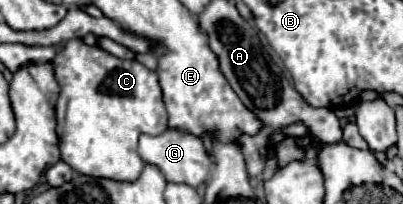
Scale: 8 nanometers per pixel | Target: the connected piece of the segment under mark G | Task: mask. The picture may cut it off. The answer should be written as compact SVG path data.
M167 128L163 134L151 136L151 134L141 134L139 138L139 156L143 158L145 164L155 164L167 178L167 182L177 182L177 184L189 184L197 188L203 184L209 176L209 170L213 166L213 160L209 152L203 146L203 140L199 136L187 134L185 130L179 128Z

